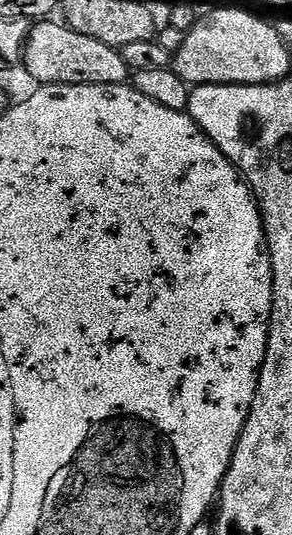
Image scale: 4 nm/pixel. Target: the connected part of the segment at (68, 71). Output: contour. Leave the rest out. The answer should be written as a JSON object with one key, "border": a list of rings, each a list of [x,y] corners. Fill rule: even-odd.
{"border":[[[39,20],[31,27],[31,35],[23,45],[22,69],[27,69],[31,78],[36,78],[39,84],[47,86],[122,86],[128,81],[129,71],[122,53],[109,44],[101,44],[101,40],[93,40],[93,36],[85,36],[72,30],[62,21]]]}

